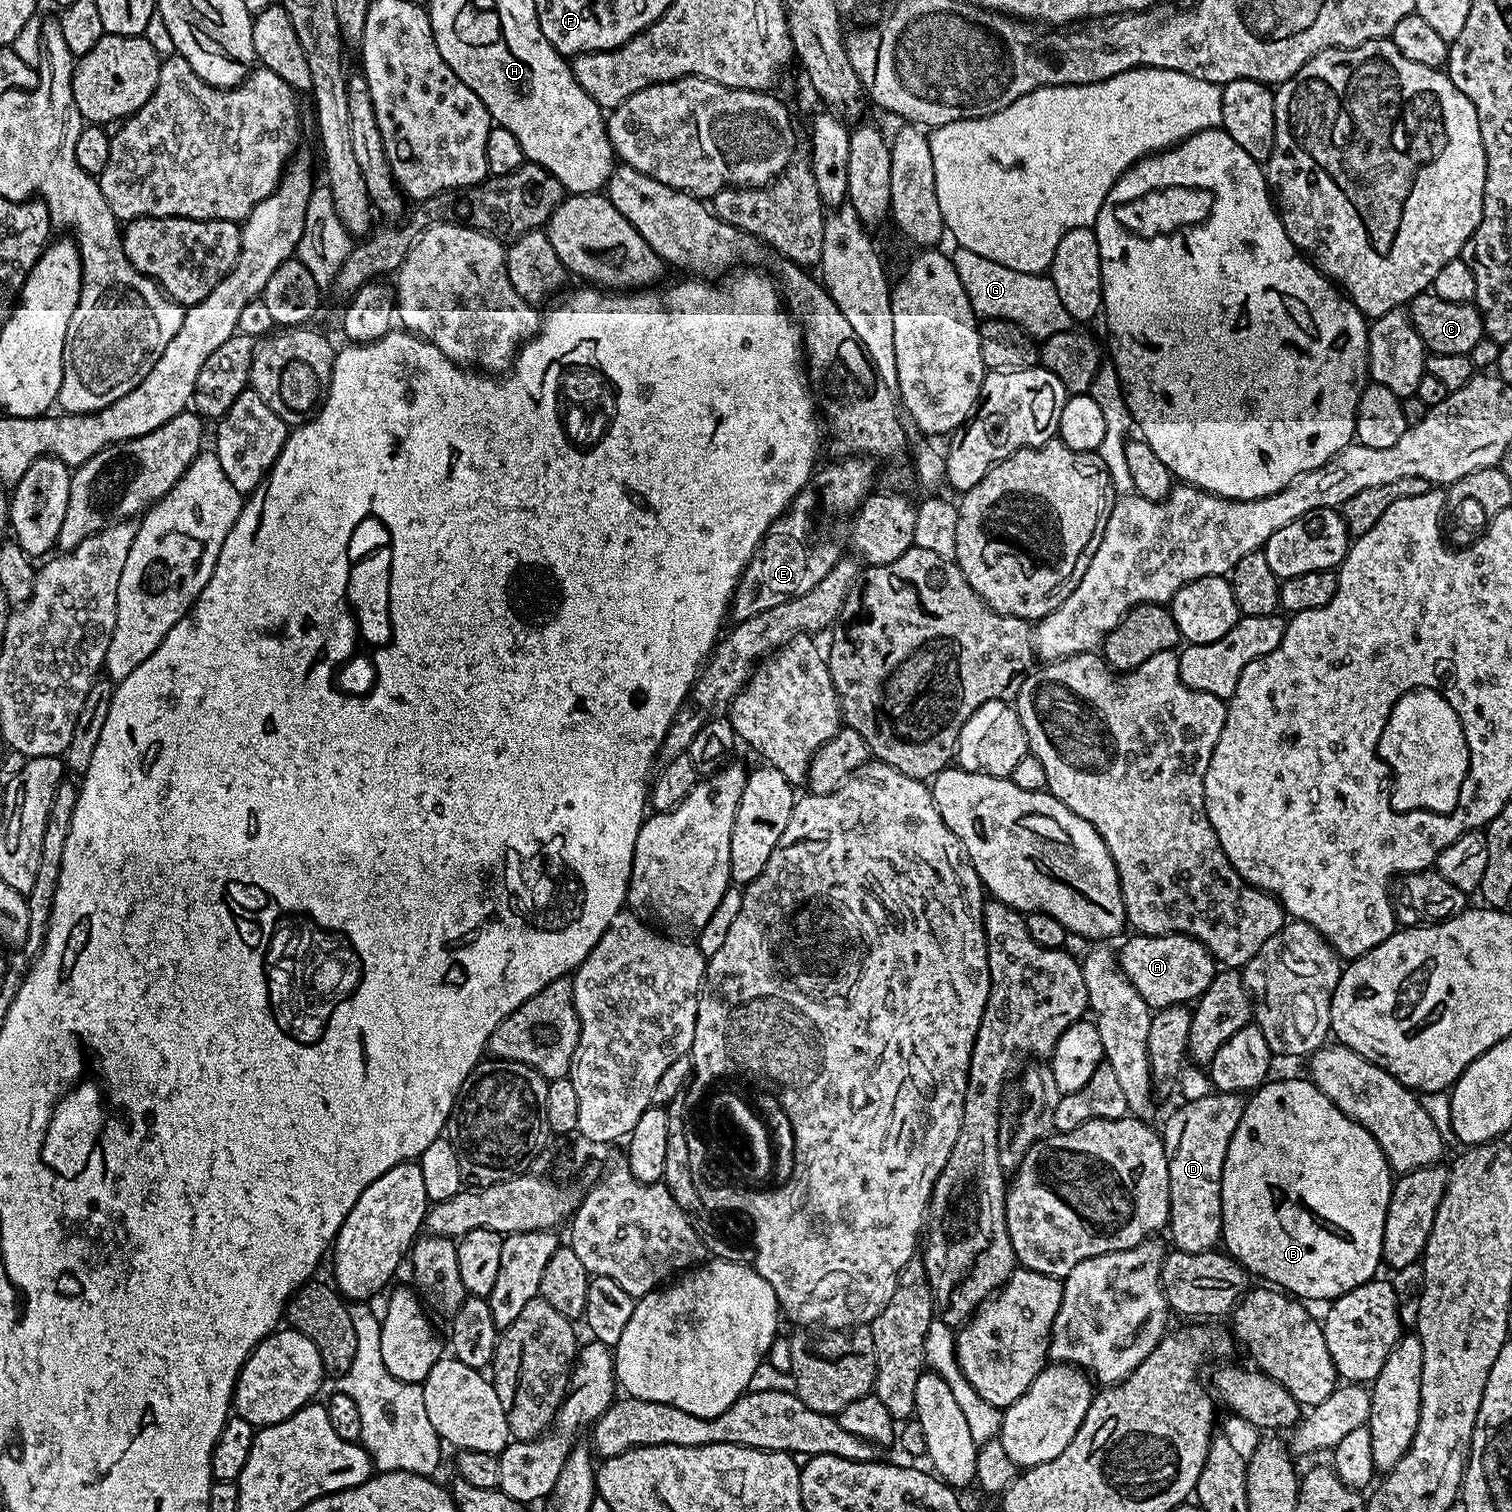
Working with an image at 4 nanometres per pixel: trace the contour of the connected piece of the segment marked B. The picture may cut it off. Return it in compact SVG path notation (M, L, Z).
M1269 1079L1260 1085L1247 1097L1244 1105L1244 1113L1238 1122L1238 1126L1234 1130L1234 1138L1230 1138L1230 1146L1226 1150L1226 1162L1222 1170L1222 1244L1226 1249L1227 1255L1231 1256L1245 1272L1253 1277L1261 1276L1261 1281L1267 1282L1269 1285L1275 1286L1277 1289L1283 1290L1287 1295L1301 1301L1308 1300L1324 1300L1323 1302L1331 1302L1339 1298L1342 1294L1346 1294L1350 1290L1354 1290L1358 1286L1362 1286L1366 1281L1373 1279L1377 1275L1376 1267L1382 1264L1382 1230L1386 1226L1386 1210L1390 1206L1390 1194L1394 1183L1394 1173L1389 1168L1386 1158L1382 1154L1382 1150L1378 1146L1378 1142L1362 1127L1358 1122L1354 1122L1346 1114L1342 1114L1342 1110L1338 1110L1338 1106L1334 1106L1334 1102L1330 1102L1330 1098L1326 1098L1326 1094L1322 1094L1318 1090L1318 1086L1313 1084L1311 1079L1304 1080L1275 1080Z

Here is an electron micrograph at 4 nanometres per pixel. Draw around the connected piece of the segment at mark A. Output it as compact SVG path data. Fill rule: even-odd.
M1132 934L1132 937L1118 948L1118 963L1126 979L1142 994L1148 1007L1169 1008L1175 1004L1191 1005L1206 994L1210 982L1214 982L1218 971L1216 959L1198 942L1189 936L1162 934L1145 936Z

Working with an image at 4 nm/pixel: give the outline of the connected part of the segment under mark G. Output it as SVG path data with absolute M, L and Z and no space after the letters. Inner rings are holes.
M957 247L955 251L951 253L952 265L958 270L962 290L966 290L966 298L970 298L977 317L1009 320L1019 324L1033 338L1053 336L1073 327L1073 318L1062 306L1055 284L1047 275L1022 274L1010 270L1010 266L998 266L998 262L990 262L990 258L974 254L974 250Z

